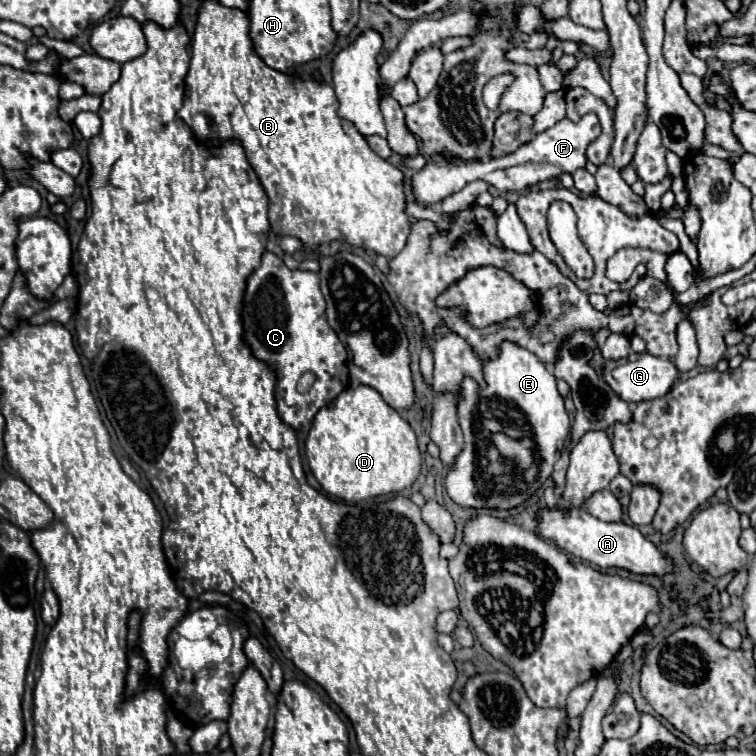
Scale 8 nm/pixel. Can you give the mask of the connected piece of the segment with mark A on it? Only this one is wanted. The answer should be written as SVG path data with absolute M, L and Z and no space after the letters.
M570 508L568 512L556 510L540 510L538 512L538 534L542 538L554 540L560 548L568 554L574 554L594 566L600 568L622 568L634 574L648 574L648 576L666 576L674 570L674 560L666 556L656 544L640 534L636 526L628 526L624 522L602 522L594 518L584 508Z

